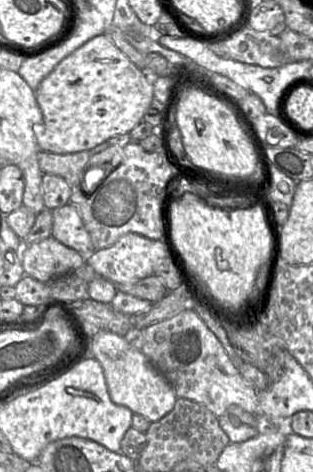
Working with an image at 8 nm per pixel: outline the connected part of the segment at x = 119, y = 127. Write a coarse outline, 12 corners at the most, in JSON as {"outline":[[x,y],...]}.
{"outline":[[98,35],[35,91],[42,151],[91,150],[143,120],[153,76]]}

